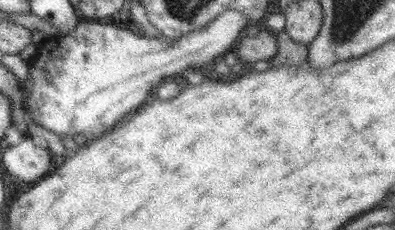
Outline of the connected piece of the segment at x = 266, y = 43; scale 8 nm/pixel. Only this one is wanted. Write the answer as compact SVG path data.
M260 30L252 38L242 35L235 44L234 54L247 66L257 60L268 61L277 51L276 33L269 30Z

